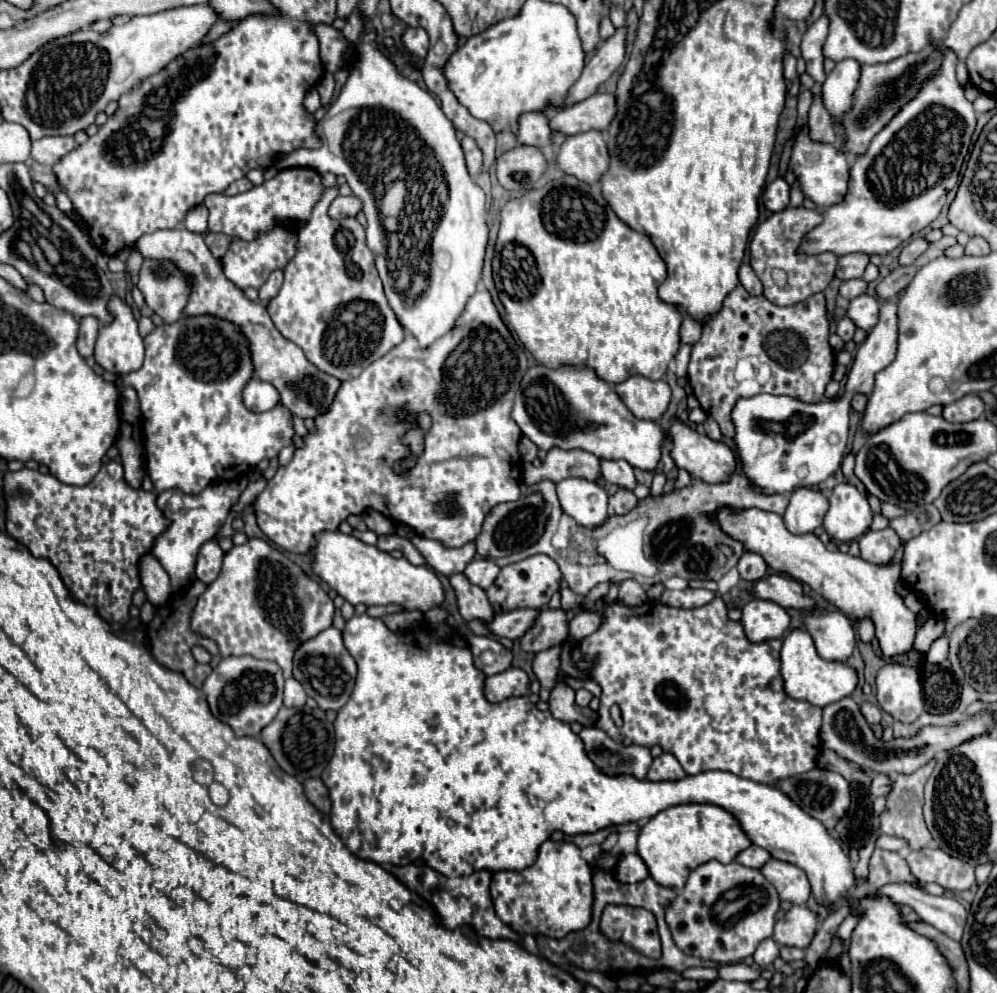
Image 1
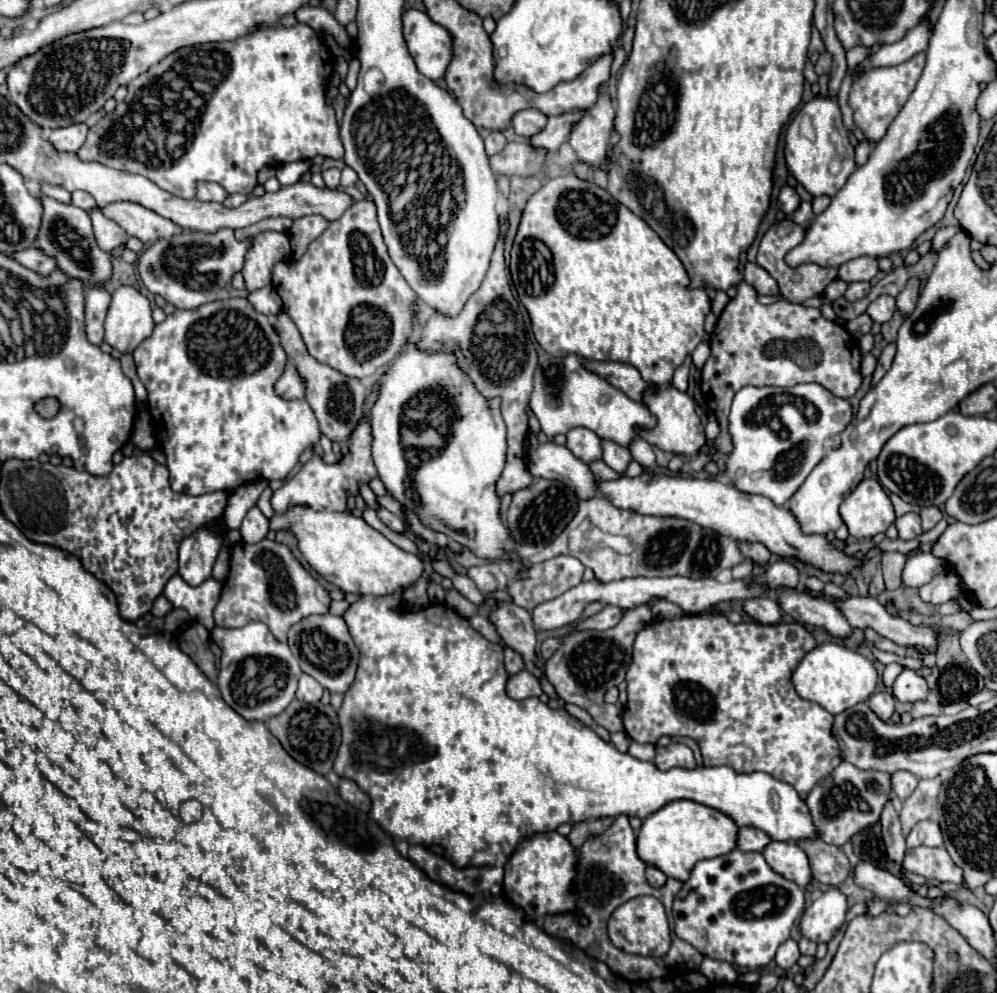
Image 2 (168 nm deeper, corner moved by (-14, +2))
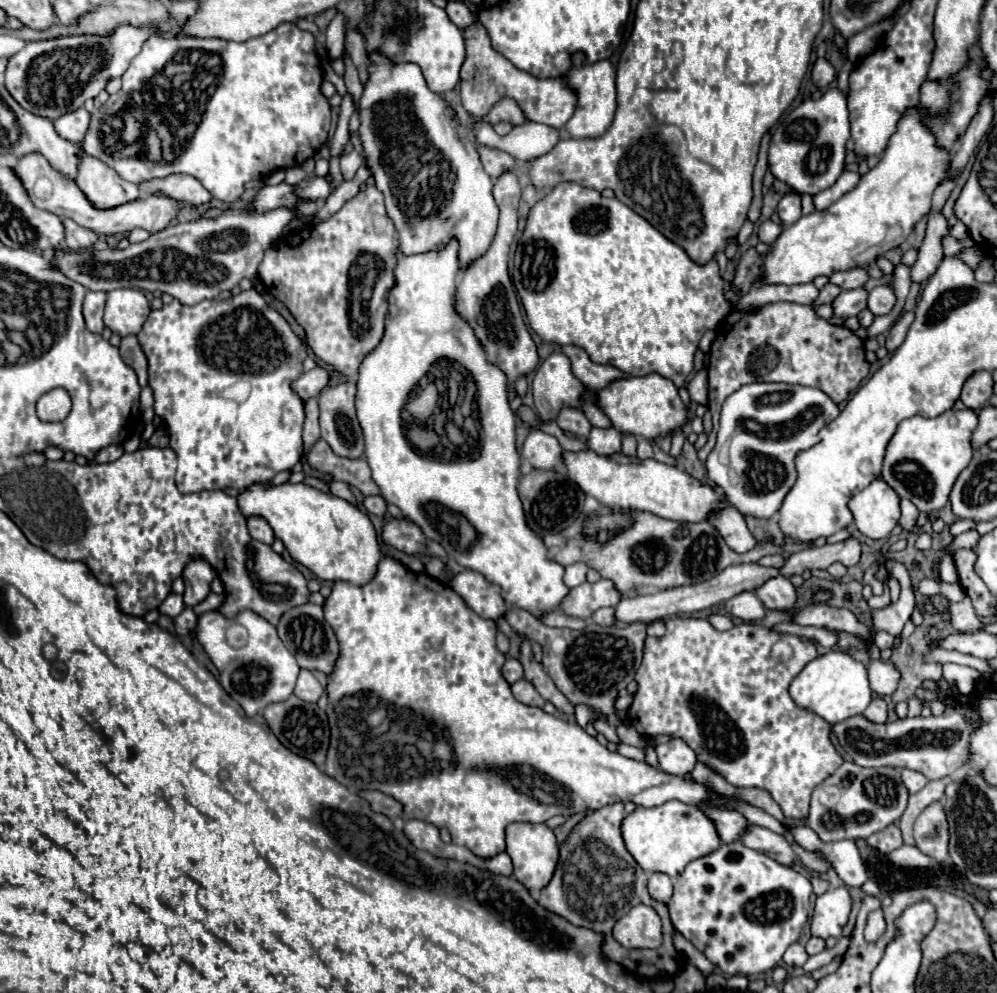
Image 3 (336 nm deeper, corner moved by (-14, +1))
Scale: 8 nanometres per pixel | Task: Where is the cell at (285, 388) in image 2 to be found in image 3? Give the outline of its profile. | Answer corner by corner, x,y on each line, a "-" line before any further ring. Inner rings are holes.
314,367
312,371
306,371
298,381
294,381
294,389
306,401
310,397
316,397
328,383
330,373
324,367

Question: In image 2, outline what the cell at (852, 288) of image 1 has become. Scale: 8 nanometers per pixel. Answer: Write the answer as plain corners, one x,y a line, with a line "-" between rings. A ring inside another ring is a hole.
852,282
852,284
848,284
848,290
846,290
844,298
854,302
854,300
864,298
868,292
870,292
870,282

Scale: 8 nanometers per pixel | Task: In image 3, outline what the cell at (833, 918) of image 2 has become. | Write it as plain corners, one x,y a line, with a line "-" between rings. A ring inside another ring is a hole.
846,887
830,889
824,895
820,895
816,899
814,917
810,925
812,935
822,937
822,939
840,937
844,925
848,923
850,909
852,909
852,899

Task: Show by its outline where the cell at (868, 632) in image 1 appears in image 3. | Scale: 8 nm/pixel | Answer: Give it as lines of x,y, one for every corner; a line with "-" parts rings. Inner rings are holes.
970,529
970,531
966,531
966,533
958,535
958,537
954,537
954,541
952,541
950,547
948,547
948,553
954,553
954,551
960,549
960,547
972,549
972,547
976,547
978,541
980,541
980,533
978,533
976,529

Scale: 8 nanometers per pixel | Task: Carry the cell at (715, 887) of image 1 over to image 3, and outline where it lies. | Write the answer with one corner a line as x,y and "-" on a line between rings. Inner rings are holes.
734,841
728,845
722,843
710,855
694,859
686,865
674,883
674,895
668,903
668,911
674,929
678,929
698,951
702,951
708,961
728,975
748,977
774,969
784,951
798,941
802,927
808,921
810,893
812,885
804,875

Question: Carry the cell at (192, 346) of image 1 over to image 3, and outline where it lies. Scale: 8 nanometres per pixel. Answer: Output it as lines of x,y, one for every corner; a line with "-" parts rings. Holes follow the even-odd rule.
242,291
230,299
212,299
212,301
200,301
198,305
186,307
180,301
172,301
168,305
162,305
162,309
152,309
144,327
138,333
138,341
148,357
148,385
154,391
154,411
160,415
168,427
170,435
170,447
178,455
178,471
176,471
176,485
182,493
194,493
194,491
204,491
204,489
224,489
224,487
234,487
234,489
246,489
248,485
256,481
270,481
276,473
292,469
304,453
302,447
302,425
304,425
304,401
296,395
292,389
292,383
304,373
302,363
308,357
308,347
298,339
298,335
290,329
288,321
272,309
264,297
254,291

